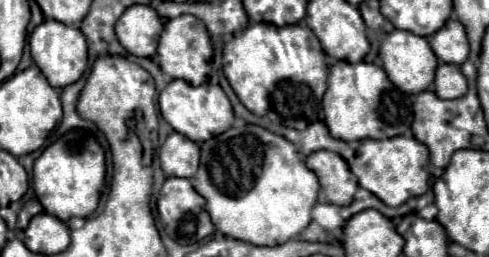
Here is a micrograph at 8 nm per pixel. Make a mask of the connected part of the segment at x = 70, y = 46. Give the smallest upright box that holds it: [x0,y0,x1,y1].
[29,19,87,87]

